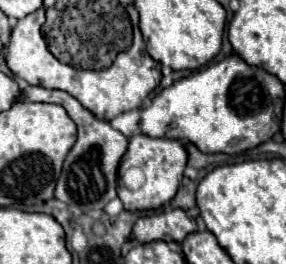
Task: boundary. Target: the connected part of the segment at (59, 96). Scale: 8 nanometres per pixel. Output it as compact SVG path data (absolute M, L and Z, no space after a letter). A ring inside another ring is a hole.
M26 87L22 91L24 101L36 101L36 103L56 103L66 109L70 119L78 125L78 139L74 147L70 149L62 175L58 179L54 197L58 201L64 201L70 207L78 207L82 211L102 211L102 207L116 197L116 173L118 163L124 155L124 149L128 147L128 139L110 127L108 121L98 119L94 113L84 109L72 95L58 91L58 89L40 89L40 87Z

